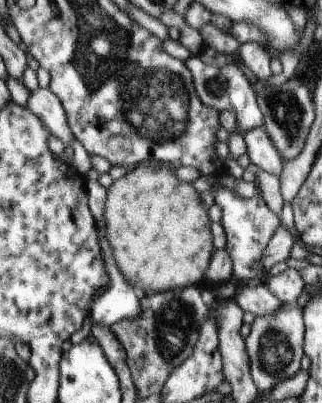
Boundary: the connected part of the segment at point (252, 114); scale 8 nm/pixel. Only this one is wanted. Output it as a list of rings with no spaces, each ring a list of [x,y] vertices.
[[[194,55],[185,65],[189,66],[194,77],[194,82],[197,88],[197,93],[201,101],[211,107],[221,111],[235,111],[237,121],[237,129],[231,133],[228,140],[228,148],[230,150],[231,158],[236,160],[241,155],[247,154],[247,144],[244,134],[253,128],[263,128],[265,126],[264,113],[259,107],[259,102],[253,85],[249,83],[247,75],[237,67],[237,65],[227,65],[227,67],[215,67],[214,65],[207,65],[201,61],[198,55]]]

